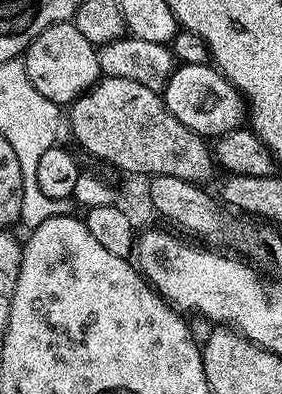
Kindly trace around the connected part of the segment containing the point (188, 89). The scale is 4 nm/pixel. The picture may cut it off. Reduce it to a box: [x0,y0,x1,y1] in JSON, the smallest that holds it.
[161,64,245,136]

